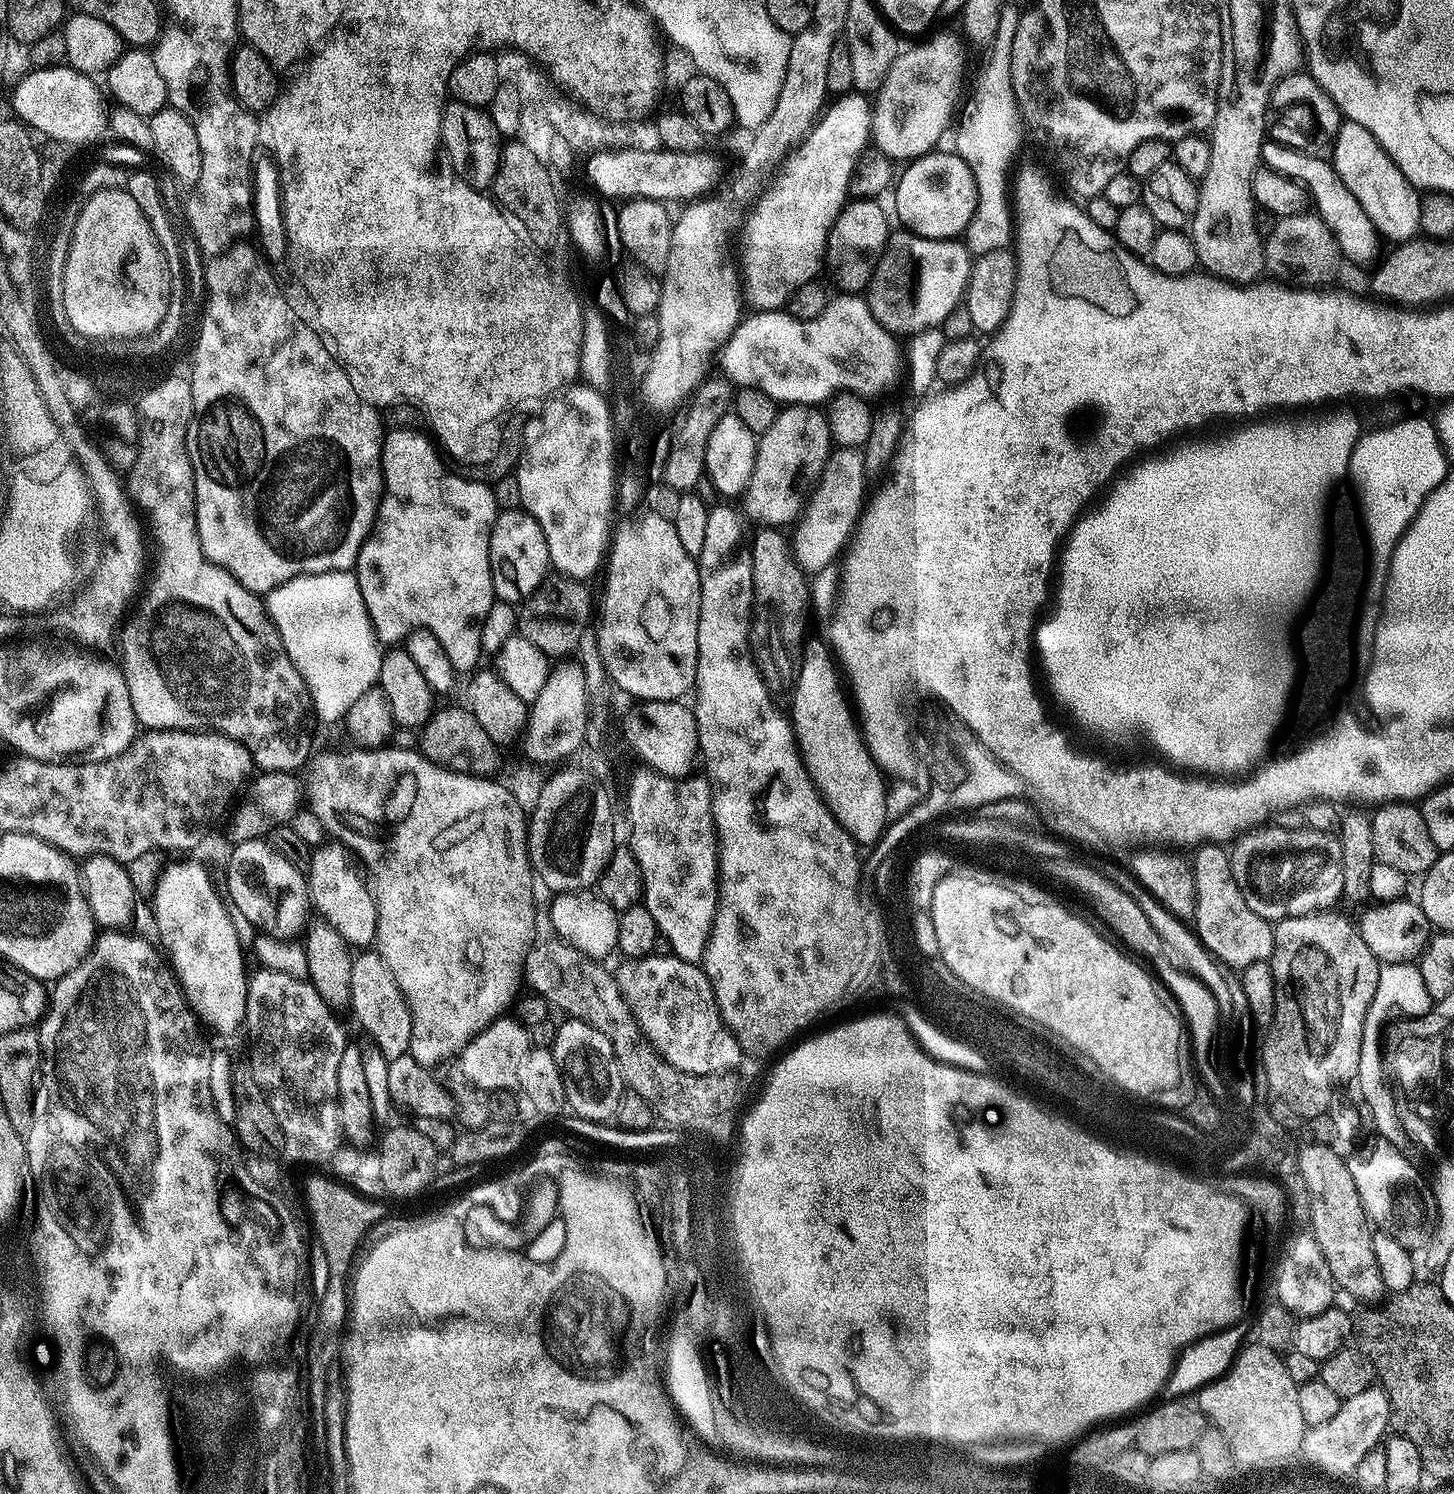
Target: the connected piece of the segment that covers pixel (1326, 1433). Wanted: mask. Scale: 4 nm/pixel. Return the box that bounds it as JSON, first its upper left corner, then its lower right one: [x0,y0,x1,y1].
[1300,1386,1389,1478]

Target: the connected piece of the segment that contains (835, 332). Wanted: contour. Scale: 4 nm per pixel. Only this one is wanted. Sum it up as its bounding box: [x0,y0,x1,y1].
[720,295,906,406]

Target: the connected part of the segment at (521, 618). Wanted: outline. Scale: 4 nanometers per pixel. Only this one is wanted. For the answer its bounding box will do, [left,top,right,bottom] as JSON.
[516,574,594,658]

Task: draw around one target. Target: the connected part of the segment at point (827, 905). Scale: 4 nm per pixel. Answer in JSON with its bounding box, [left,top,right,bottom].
[694,504,883,1053]

